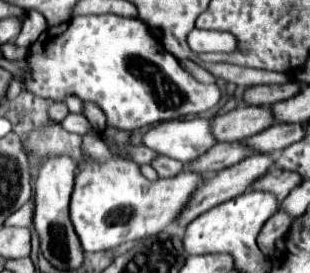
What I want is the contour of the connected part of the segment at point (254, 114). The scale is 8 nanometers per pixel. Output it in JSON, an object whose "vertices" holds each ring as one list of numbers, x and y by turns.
{"vertices":[[242,105,224,115,216,115,210,121,210,125,212,125,212,135,218,143,230,143,260,133,262,129,274,125,274,119,268,107]]}

